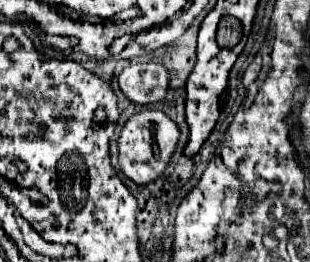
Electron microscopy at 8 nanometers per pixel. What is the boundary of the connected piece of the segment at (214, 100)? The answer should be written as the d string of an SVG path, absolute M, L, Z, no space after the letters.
M216 37L214 39L198 39L198 61L188 77L188 83L186 83L186 91L188 91L186 123L190 127L190 141L186 145L188 157L198 153L198 149L208 139L208 135L212 133L212 129L220 117L220 95L224 95L228 89L228 73L230 73L232 65L236 63L238 55L240 55L240 51L218 47Z

